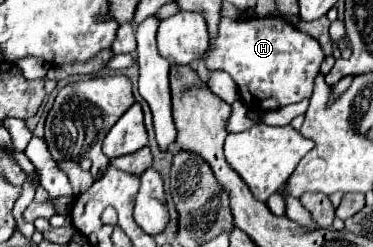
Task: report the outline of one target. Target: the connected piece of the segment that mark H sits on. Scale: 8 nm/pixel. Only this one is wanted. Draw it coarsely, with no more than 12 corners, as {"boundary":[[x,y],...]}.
{"boundary":[[222,17],[202,59],[256,113],[312,97],[320,43]]}

